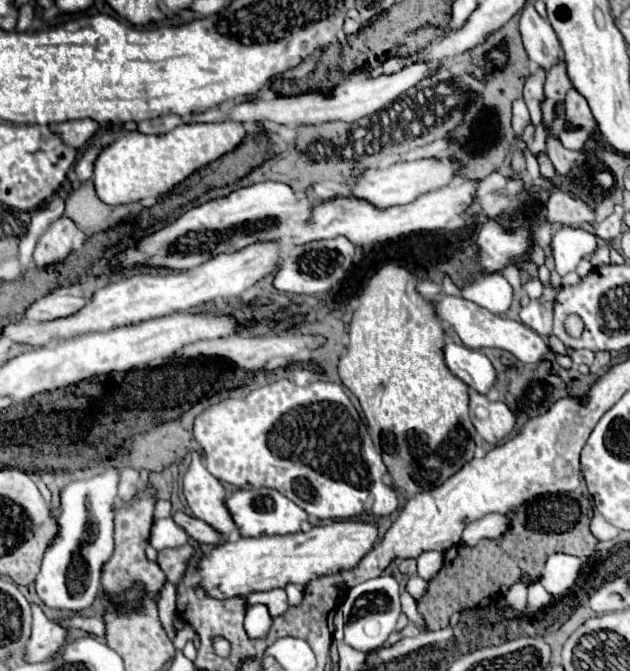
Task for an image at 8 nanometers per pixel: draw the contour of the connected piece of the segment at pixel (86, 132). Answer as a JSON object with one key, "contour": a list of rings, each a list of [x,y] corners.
{"contour":[[[75,119],[75,121],[63,121],[57,127],[57,131],[63,135],[63,141],[67,141],[67,145],[75,145],[75,149],[81,149],[99,131],[99,127],[101,125],[93,119]]]}

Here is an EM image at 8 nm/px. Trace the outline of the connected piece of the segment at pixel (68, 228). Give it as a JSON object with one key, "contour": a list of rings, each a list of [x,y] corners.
{"contour":[[[59,217],[47,227],[47,231],[37,241],[35,263],[39,267],[45,267],[49,263],[63,261],[69,253],[82,246],[84,241],[84,234],[75,227],[69,217]]]}

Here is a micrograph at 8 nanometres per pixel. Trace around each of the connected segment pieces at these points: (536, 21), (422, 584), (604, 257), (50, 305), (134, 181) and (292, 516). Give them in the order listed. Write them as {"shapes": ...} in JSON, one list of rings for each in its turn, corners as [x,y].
{"shapes":[[[[527,3],[521,11],[521,35],[531,61],[537,61],[543,69],[551,69],[559,61],[559,39],[549,21],[543,19],[531,3]]],[[[413,575],[413,577],[407,581],[407,591],[411,593],[411,597],[413,597],[413,599],[421,599],[421,597],[423,597],[423,593],[427,591],[427,581],[423,581],[421,577]]],[[[601,245],[593,257],[591,257],[591,263],[593,267],[601,267],[601,265],[607,265],[609,263],[609,245]]],[[[47,295],[39,301],[35,301],[25,317],[31,319],[31,321],[37,321],[37,323],[43,323],[43,321],[53,321],[53,319],[61,319],[61,317],[69,317],[69,315],[75,315],[83,305],[85,305],[85,297],[75,297],[75,295]]],[[[235,121],[183,123],[163,135],[127,131],[105,145],[93,163],[93,185],[97,197],[107,205],[121,205],[141,201],[145,197],[165,195],[175,185],[185,181],[193,171],[233,151],[243,137],[245,129]]],[[[239,489],[235,493],[229,493],[225,497],[225,507],[239,527],[239,533],[243,537],[259,537],[259,535],[287,535],[287,533],[299,533],[303,523],[307,521],[307,513],[295,505],[291,499],[281,495],[275,489]]]]}

